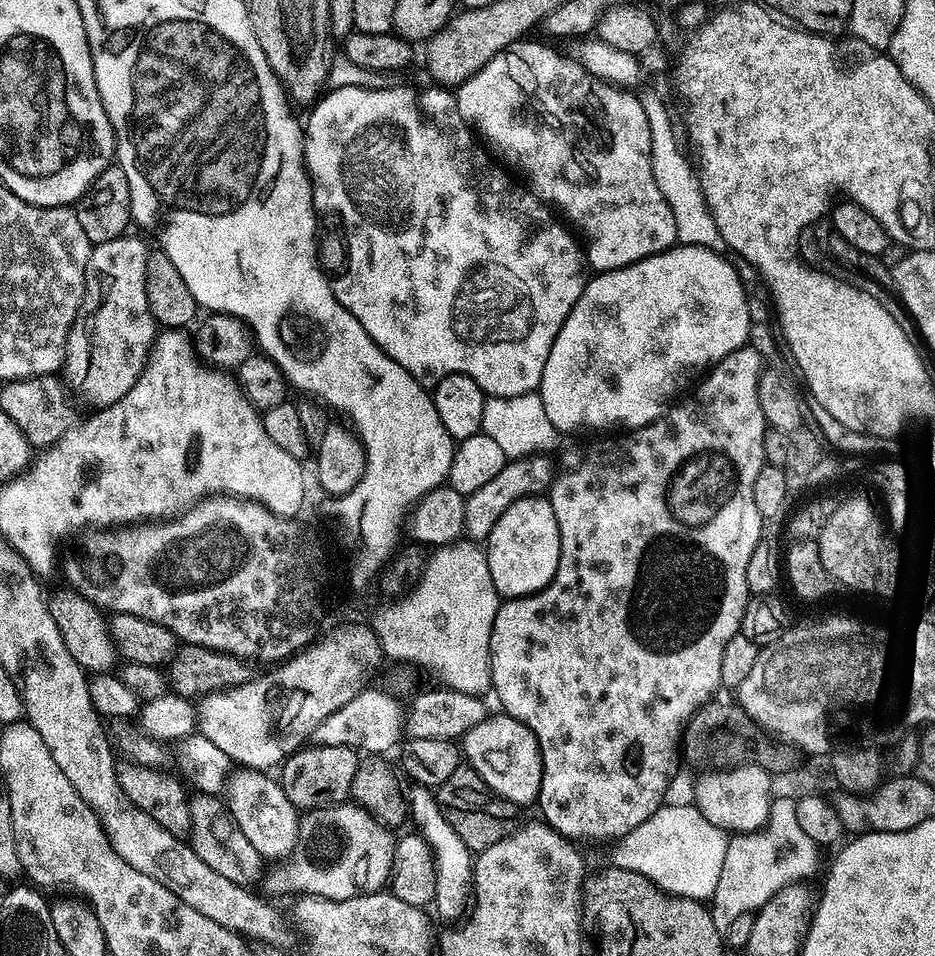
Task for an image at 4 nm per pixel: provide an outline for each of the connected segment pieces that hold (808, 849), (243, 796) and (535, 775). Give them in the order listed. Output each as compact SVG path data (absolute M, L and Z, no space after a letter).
M777 795L762 828L754 832L737 833L728 841L718 887L710 901L715 929L720 935L726 936L734 922L759 911L778 890L810 879L808 877L818 866L818 852L818 845L798 825L796 800Z
M237 767L227 779L226 807L232 821L246 834L246 842L258 850L261 858L272 860L291 856L300 829L298 809L284 792L283 783L267 771Z
M499 714L500 716L485 715L478 726L474 726L462 737L462 756L467 767L474 769L483 778L489 793L501 796L512 804L535 805L540 799L540 787L542 786L542 754L534 734L522 722L518 722L513 716Z

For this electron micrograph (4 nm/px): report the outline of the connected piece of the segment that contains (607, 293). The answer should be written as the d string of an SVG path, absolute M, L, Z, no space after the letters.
M680 244L668 248L665 252L658 253L645 260L634 262L630 266L622 266L618 270L610 270L593 275L585 284L578 302L570 310L566 322L562 322L562 330L554 338L554 346L550 346L550 354L546 358L546 366L542 370L542 378L538 394L542 398L542 406L546 406L546 414L550 422L554 422L557 433L572 432L585 424L588 428L616 428L612 430L631 430L641 428L654 422L659 416L664 415L666 403L671 401L676 391L680 388L680 371L683 368L707 369L716 364L726 354L745 347L749 343L748 331L752 328L752 316L748 313L748 296L745 285L740 283L736 273L735 263L727 255L711 252L702 246Z

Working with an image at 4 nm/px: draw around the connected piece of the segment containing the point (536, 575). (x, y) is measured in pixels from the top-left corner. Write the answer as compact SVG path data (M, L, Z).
M533 494L514 501L494 522L486 541L486 555L490 566L490 578L494 578L496 591L504 598L529 596L551 582L558 564L560 535L554 508L547 495Z

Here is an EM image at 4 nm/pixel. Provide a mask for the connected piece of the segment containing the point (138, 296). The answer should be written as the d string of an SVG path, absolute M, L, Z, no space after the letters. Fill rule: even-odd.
M125 234L93 247L86 266L82 306L64 347L63 383L75 399L77 396L92 410L109 408L134 386L158 335L158 325L146 302L146 262L150 248L132 235Z

